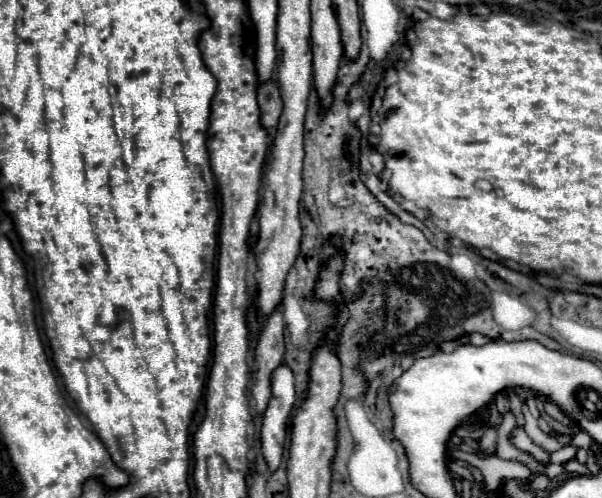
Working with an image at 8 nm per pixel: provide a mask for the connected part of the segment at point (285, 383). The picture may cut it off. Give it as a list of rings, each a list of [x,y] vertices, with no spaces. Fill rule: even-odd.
[[[280,365],[272,373],[272,399],[268,403],[262,423],[262,453],[270,471],[276,471],[282,461],[286,427],[294,403],[296,403],[296,391],[294,391],[292,371],[286,365]]]

